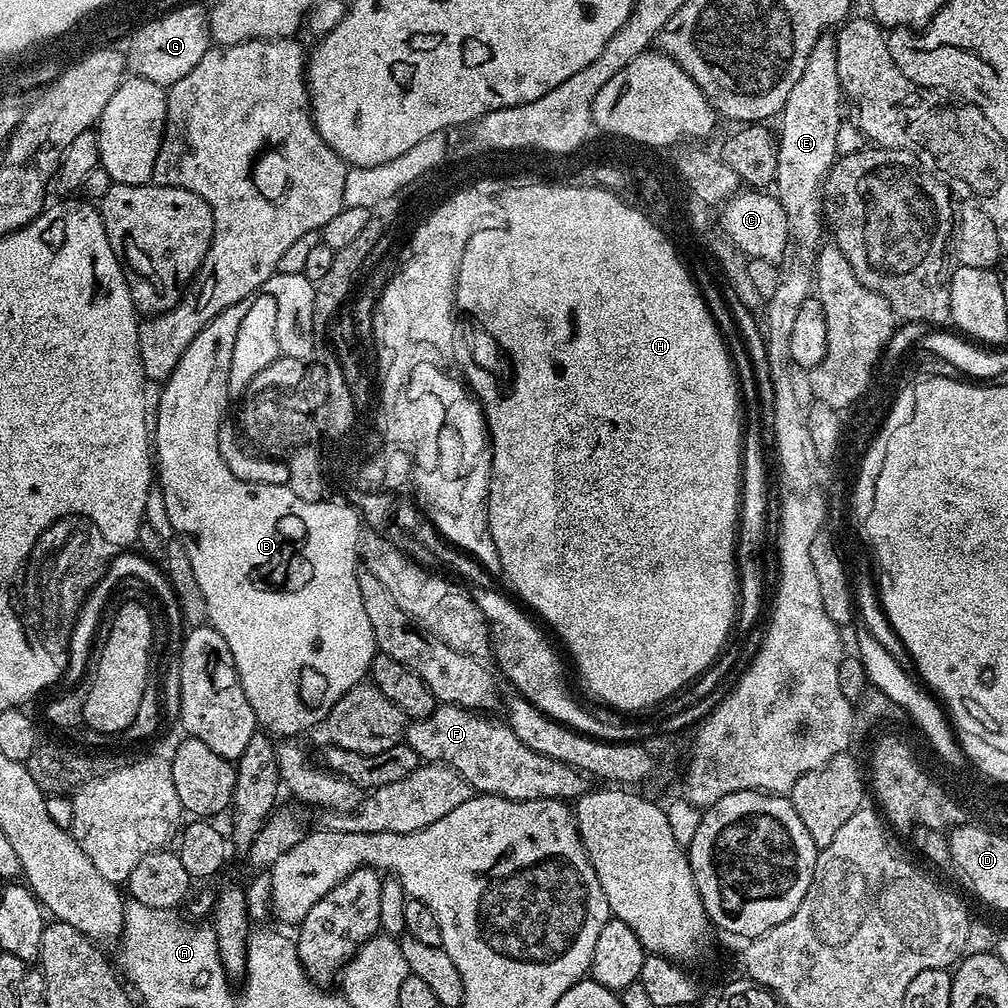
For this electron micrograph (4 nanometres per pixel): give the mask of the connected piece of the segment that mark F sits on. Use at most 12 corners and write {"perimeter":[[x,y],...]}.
{"perimeter":[[440,704],[407,725],[421,761],[477,793],[571,801],[586,776],[507,723]]}

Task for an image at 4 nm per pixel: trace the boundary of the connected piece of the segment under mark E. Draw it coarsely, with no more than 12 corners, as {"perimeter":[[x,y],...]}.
{"perimeter":[[814,44],[780,113],[776,197],[820,238],[844,118],[837,44]]}

